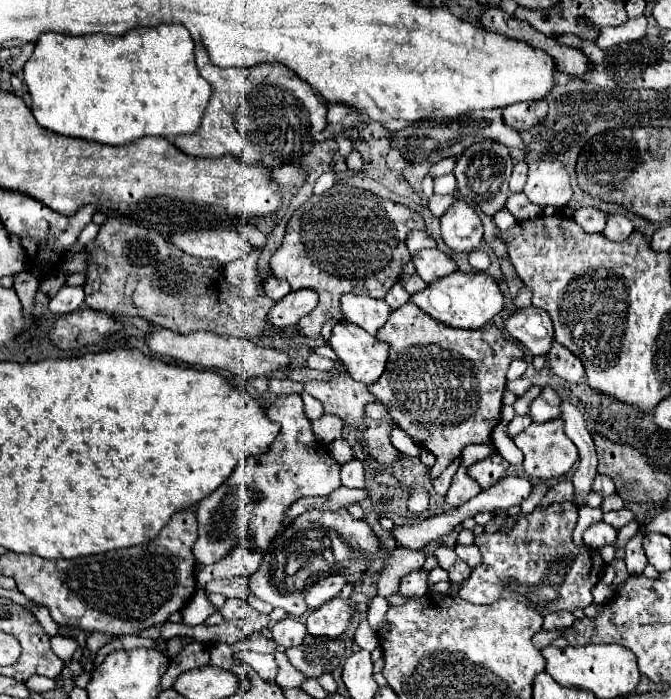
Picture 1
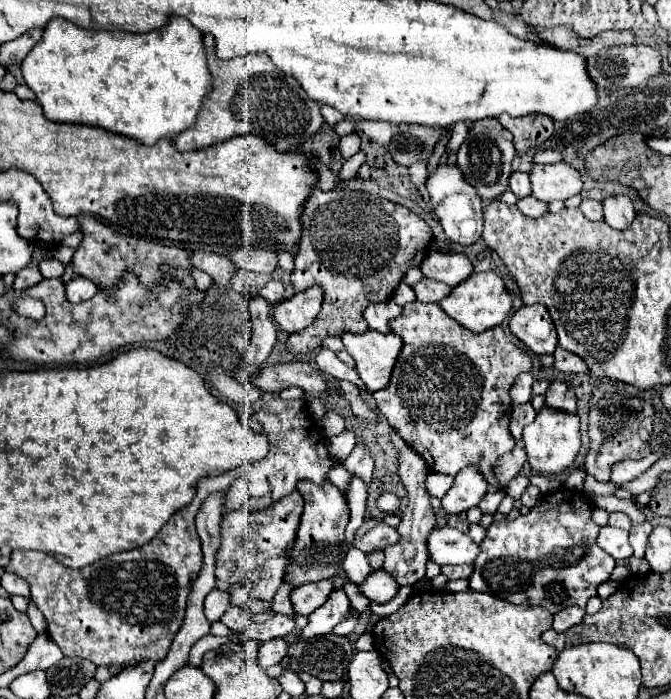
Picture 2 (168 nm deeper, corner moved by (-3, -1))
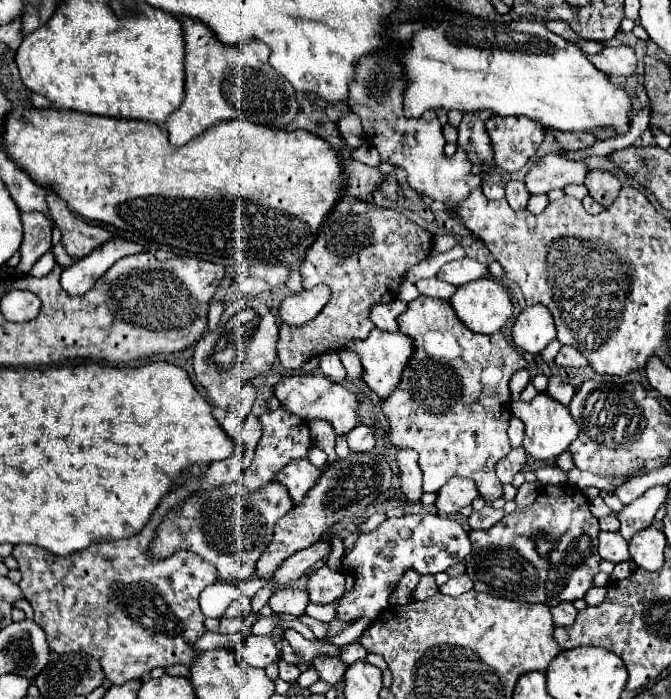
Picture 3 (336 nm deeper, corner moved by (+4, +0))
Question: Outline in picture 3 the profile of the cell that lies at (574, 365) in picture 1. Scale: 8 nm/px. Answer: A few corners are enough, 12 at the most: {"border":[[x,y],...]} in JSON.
{"border":[[573,346],[559,350],[555,364],[567,366],[587,366],[585,358]]}

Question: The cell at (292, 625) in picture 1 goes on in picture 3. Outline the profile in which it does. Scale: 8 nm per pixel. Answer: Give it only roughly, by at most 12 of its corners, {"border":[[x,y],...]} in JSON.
{"border":[[247,636],[235,652],[265,668],[279,656],[271,636]]}

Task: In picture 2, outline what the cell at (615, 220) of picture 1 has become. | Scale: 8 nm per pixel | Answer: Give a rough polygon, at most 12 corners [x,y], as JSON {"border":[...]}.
{"border":[[626,195],[604,199],[604,221],[624,231],[636,217]]}

